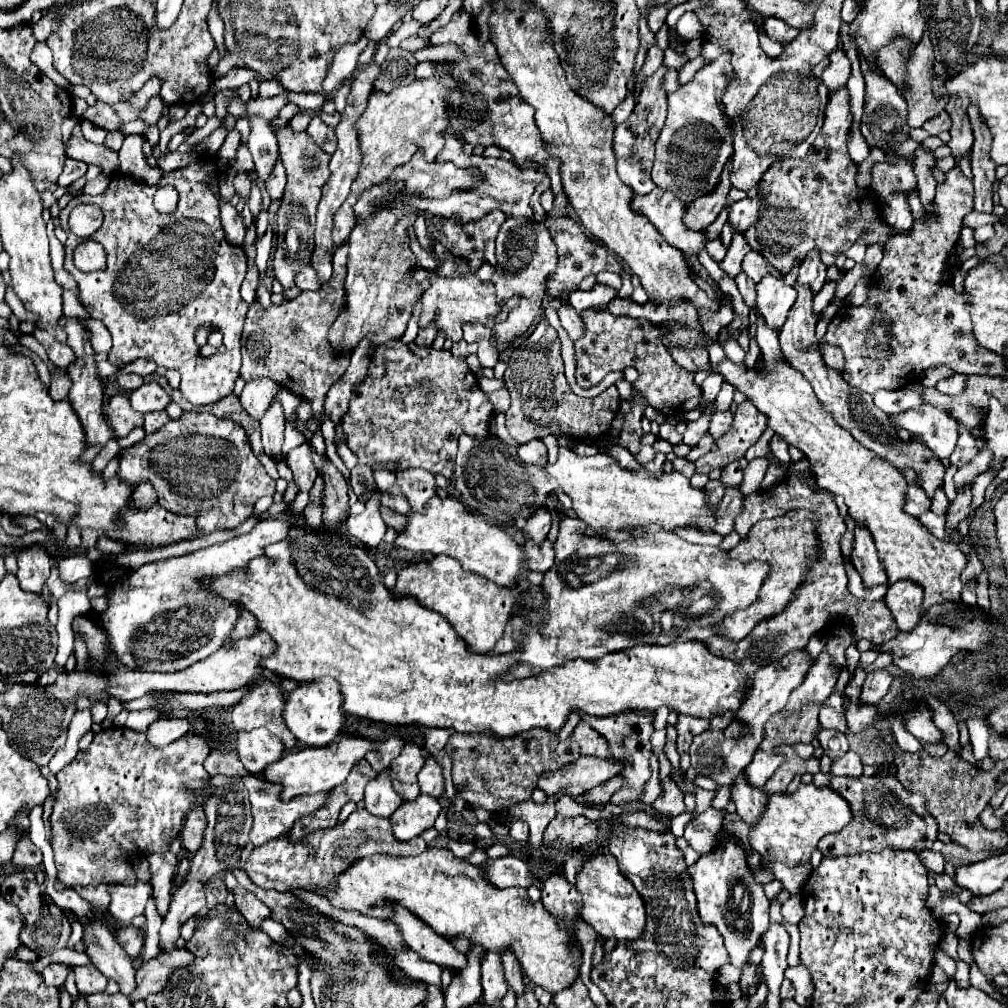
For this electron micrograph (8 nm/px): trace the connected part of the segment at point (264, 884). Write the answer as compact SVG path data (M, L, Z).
M358 809L348 817L346 823L338 823L334 829L322 829L318 833L310 833L298 843L292 843L288 833L284 833L282 837L266 845L254 847L244 865L244 871L252 879L252 883L258 885L260 889L274 889L274 891L304 889L310 893L320 893L322 889L334 889L336 877L368 855L386 853L394 857L412 857L424 853L426 849L428 845L422 841L422 837L416 837L406 845L398 845L398 841L394 841L390 833L388 819L380 819L366 813L366 809Z

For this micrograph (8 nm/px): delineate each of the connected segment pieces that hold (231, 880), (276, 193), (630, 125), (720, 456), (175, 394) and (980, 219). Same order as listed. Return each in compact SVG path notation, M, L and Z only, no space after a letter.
M226 871L224 881L226 881L228 889L234 891L236 909L242 913L242 917L248 923L248 927L250 929L262 929L262 921L270 919L270 909L254 893L246 891L244 887L240 887L238 881L236 881L236 877L230 871Z
M276 161L270 177L266 179L266 191L268 191L270 199L272 199L272 201L280 199L282 193L284 193L284 187L286 187L286 173L284 173L284 169L282 169L282 163Z
M662 65L652 77L646 79L644 89L640 93L640 101L634 107L632 115L616 127L614 133L614 153L616 153L616 171L620 179L632 187L634 193L650 193L654 189L654 183L650 181L650 169L654 163L654 145L658 137L658 129L662 129L666 121L666 93L662 89L662 77L666 73L666 67Z
M750 401L740 403L734 413L730 431L714 441L714 451L708 451L694 463L696 473L710 473L712 469L724 469L730 461L742 459L748 447L752 447L758 441L764 429L766 429L766 417L762 417L762 413L758 413L758 409L750 405Z
M164 383L164 389L170 393L170 397L172 397L184 411L206 411L206 407L194 407L194 405L190 405L190 403L180 395L180 391L174 391L168 383Z
M972 211L972 213L968 213L966 217L964 217L964 227L970 227L970 229L976 229L976 227L980 227L980 225L986 225L986 223L996 223L998 221L998 217L994 217L994 215L986 215L986 213L978 213L978 211Z

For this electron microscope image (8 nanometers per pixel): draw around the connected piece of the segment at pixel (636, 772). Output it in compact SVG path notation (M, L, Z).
M626 711L626 713L618 713L618 715L612 715L612 717L594 717L594 715L588 715L588 713L580 713L582 721L586 721L592 729L596 729L598 733L602 733L602 737L608 739L610 743L610 751L612 751L612 759L620 761L624 765L624 769L620 771L620 777L624 779L624 785L612 795L612 803L620 805L620 803L626 803L626 801L638 801L640 799L640 793L646 785L646 781L650 779L652 771L650 771L650 735L654 733L654 727L652 727L652 719L648 717L642 717L642 715L636 715L632 711Z

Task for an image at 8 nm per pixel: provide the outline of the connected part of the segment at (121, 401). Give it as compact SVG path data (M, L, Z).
M128 393L114 395L105 408L105 414L108 415L108 423L112 425L114 435L118 437L126 437L132 429L144 425L144 415L132 409Z

